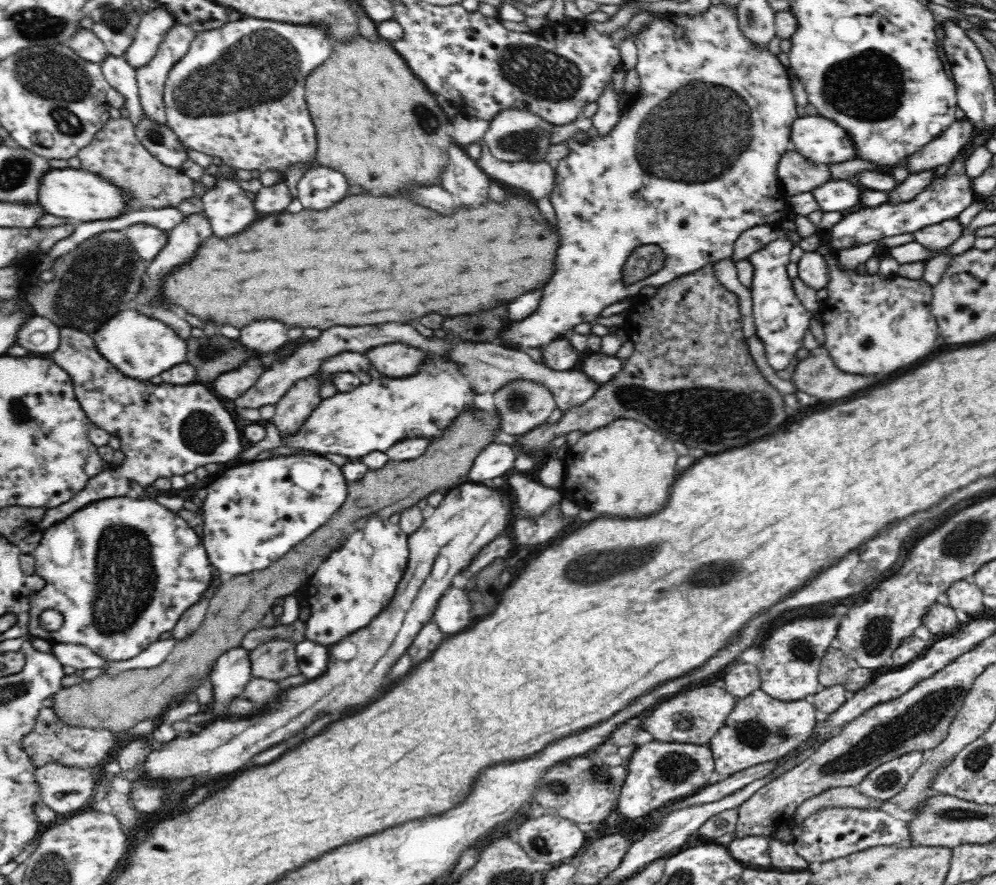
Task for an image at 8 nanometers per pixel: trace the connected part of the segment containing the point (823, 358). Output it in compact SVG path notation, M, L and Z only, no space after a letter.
M819 346L796 364L791 382L796 391L802 390L816 400L838 400L844 396L852 396L874 380L862 380L860 376L842 376L842 372L834 368L827 351Z

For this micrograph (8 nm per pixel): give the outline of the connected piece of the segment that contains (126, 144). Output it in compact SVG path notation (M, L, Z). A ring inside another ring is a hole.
M122 116L118 119L111 118L82 150L78 149L77 157L80 168L98 173L124 187L132 195L130 210L178 207L182 201L196 196L193 190L194 181L181 168L166 166L156 160L137 139L135 126Z

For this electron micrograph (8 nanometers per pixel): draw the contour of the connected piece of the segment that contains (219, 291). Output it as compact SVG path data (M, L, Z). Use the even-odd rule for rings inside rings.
M504 188L506 196L502 202L486 200L484 204L472 206L458 206L452 214L440 214L426 206L414 204L406 198L390 198L390 196L348 196L334 204L332 208L324 210L302 210L300 214L274 214L264 220L254 222L246 232L238 236L230 236L230 240L214 240L210 238L202 252L198 252L194 264L190 268L182 268L174 280L170 280L170 300L174 304L186 306L186 310L194 312L200 318L212 318L214 322L232 322L234 326L244 326L252 318L280 318L286 324L300 324L300 326L318 326L330 328L332 324L344 326L362 326L362 324L382 324L382 322L408 322L428 312L440 312L442 316L448 314L474 314L480 310L490 310L502 302L514 300L522 294L534 292L542 288L556 270L556 250L558 250L558 236L552 226L544 226L542 210L522 192Z

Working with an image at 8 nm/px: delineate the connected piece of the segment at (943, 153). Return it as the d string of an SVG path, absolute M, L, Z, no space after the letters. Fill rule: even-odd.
M956 119L939 137L925 144L920 151L909 154L904 160L904 168L912 175L950 163L963 149L972 133L973 127L969 119Z

